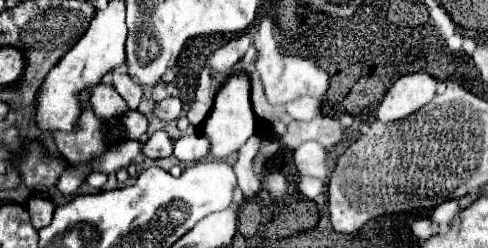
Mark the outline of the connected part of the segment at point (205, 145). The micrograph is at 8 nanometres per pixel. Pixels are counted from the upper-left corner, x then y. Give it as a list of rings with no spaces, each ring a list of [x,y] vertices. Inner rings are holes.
[[[185,135],[175,141],[175,157],[179,161],[201,161],[203,157],[207,159],[211,153],[211,143],[203,135]]]

